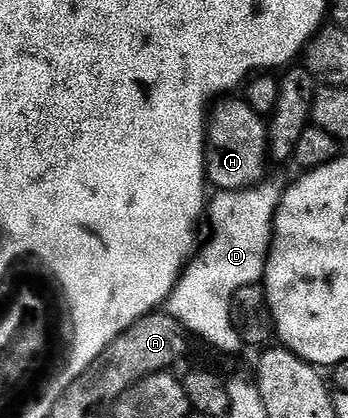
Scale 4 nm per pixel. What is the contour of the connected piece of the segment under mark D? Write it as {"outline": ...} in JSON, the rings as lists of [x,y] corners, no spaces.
{"outline":[[[270,178],[245,190],[213,193],[206,210],[207,221],[212,221],[212,235],[185,266],[166,303],[166,313],[174,316],[185,332],[197,334],[206,345],[228,356],[241,353],[236,349],[238,332],[232,323],[234,292],[263,279],[283,190],[284,184]]]}

